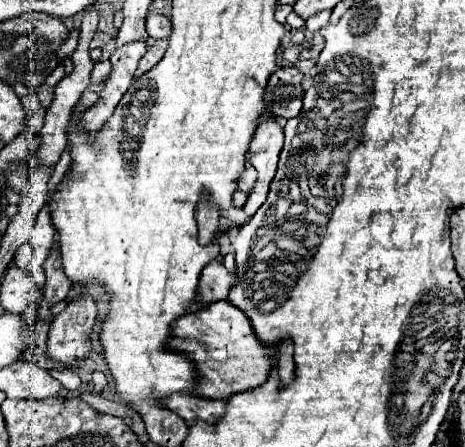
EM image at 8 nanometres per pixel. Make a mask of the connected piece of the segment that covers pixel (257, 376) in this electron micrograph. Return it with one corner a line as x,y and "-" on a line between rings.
227,300
213,302
201,312
189,312
177,318
171,326
171,340
167,344
173,350
187,352
195,360
199,370
195,394
215,400
227,400
237,392
265,384
275,360
271,348
255,336
247,314

